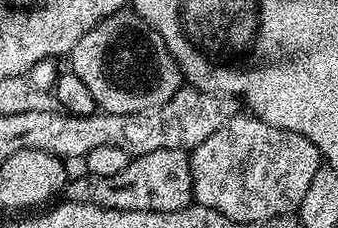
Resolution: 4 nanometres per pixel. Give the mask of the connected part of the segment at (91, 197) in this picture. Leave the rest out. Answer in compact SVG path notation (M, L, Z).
M159 149L134 155L127 169L111 177L95 177L88 173L70 178L67 199L70 203L94 203L107 209L143 209L153 212L174 212L192 204L190 154L177 149Z

